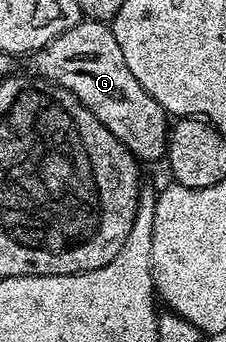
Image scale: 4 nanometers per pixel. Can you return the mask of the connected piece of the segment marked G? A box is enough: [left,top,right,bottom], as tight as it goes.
[30,20,170,163]

